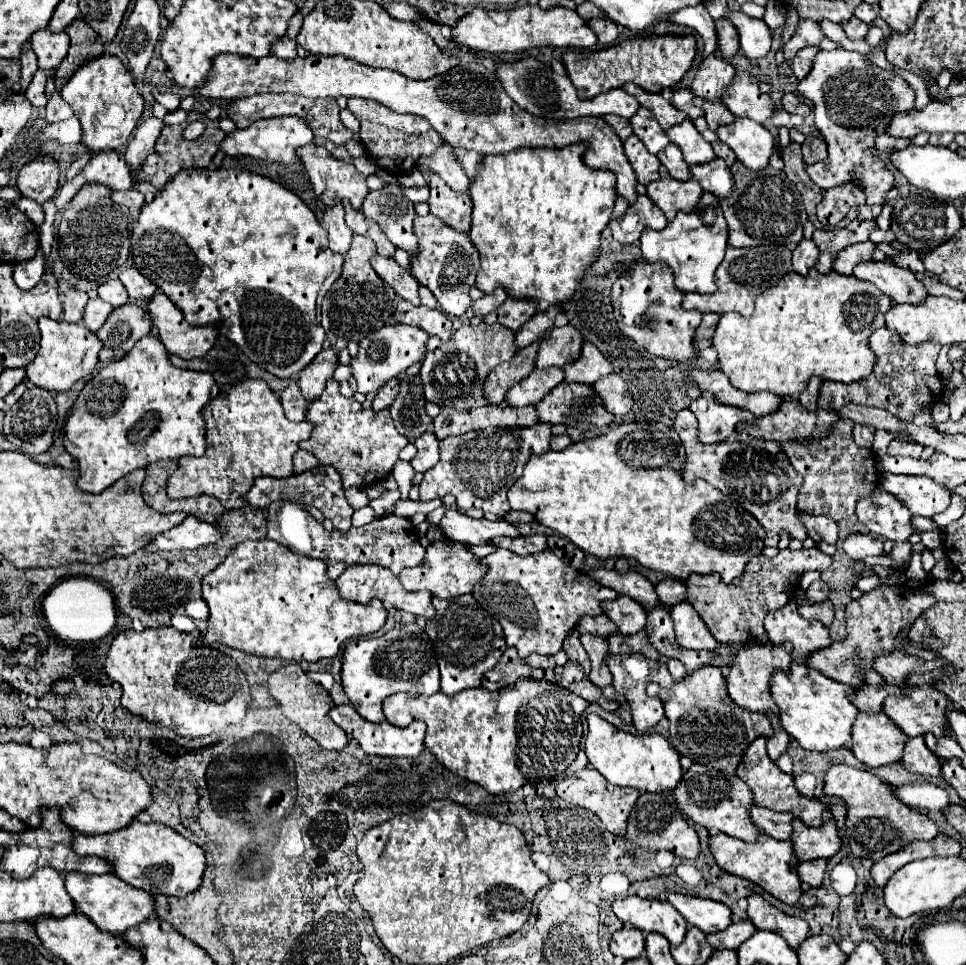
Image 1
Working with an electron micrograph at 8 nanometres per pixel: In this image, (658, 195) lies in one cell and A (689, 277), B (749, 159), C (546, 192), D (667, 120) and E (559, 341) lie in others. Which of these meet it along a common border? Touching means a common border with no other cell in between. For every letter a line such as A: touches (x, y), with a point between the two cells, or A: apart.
A: touches (689, 211)
B: apart
C: apart
D: apart
E: apart

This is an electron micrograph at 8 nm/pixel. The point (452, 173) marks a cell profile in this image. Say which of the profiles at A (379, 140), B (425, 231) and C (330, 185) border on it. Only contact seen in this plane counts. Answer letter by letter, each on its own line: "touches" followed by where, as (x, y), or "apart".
A: touches (430, 154)
B: apart
C: apart

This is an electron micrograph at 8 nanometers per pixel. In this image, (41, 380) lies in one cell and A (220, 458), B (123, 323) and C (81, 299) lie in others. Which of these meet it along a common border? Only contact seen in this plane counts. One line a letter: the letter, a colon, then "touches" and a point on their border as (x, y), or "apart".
A: apart
B: touches (99, 339)
C: touches (70, 322)

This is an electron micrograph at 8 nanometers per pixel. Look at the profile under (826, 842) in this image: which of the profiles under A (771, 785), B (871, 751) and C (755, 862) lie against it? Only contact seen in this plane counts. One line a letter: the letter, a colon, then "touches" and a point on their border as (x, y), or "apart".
A: touches (808, 825)
B: apart
C: touches (793, 851)

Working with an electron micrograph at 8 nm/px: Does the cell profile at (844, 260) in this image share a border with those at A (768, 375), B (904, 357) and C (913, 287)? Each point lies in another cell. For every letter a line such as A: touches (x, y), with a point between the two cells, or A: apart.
A: touches (840, 272)
B: apart
C: touches (857, 263)

